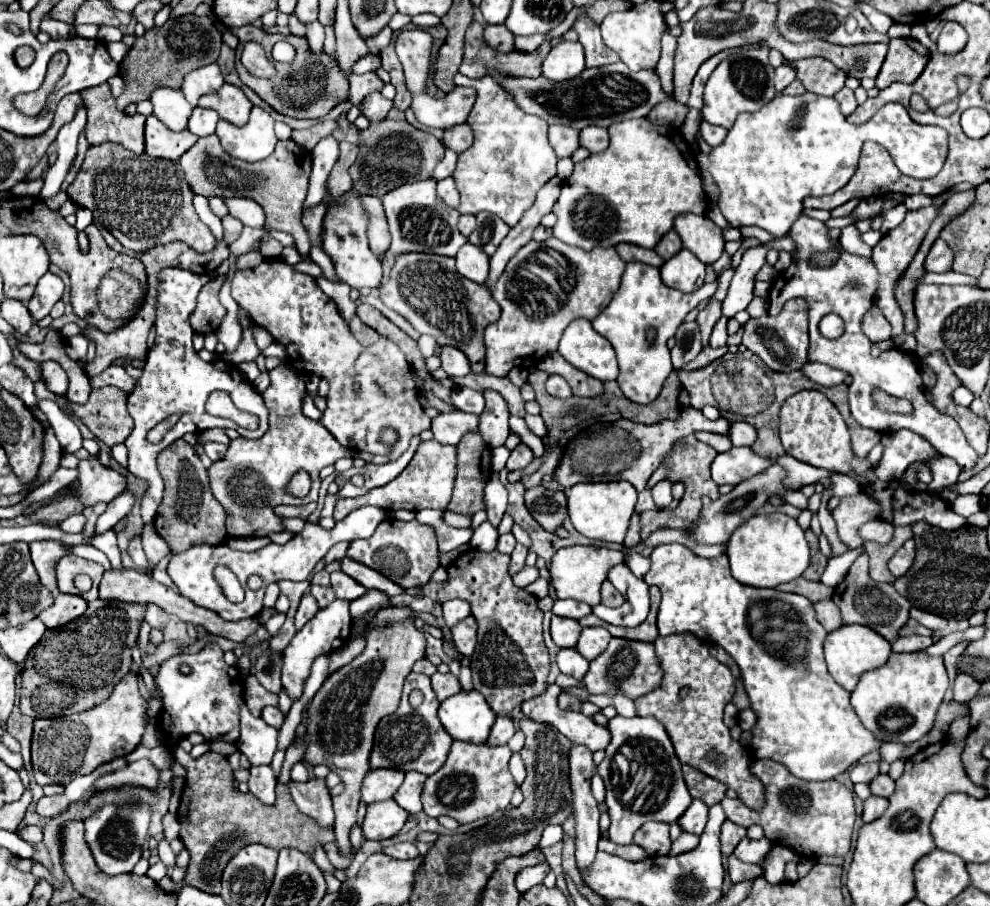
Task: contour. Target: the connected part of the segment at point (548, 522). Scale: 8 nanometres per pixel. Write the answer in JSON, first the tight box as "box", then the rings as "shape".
{"box":[526,486,566,532],"shape":[[[542,486],[528,488],[526,490],[526,508],[546,530],[556,532],[556,528],[560,528],[566,518],[566,494],[548,492]]]}

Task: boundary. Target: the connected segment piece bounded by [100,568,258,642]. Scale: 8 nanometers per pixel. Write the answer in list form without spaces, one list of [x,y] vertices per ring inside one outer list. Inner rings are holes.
[[[122,568],[122,570],[106,570],[104,576],[102,576],[102,582],[100,582],[100,598],[102,600],[126,600],[126,602],[144,602],[144,604],[156,604],[160,606],[162,610],[166,610],[168,614],[174,614],[178,616],[180,620],[184,622],[192,622],[196,626],[204,626],[208,632],[216,634],[216,636],[224,636],[224,638],[230,638],[230,640],[236,640],[236,642],[242,642],[246,640],[246,636],[250,636],[252,632],[256,632],[258,628],[258,620],[256,618],[248,618],[248,620],[236,620],[236,622],[228,622],[220,616],[216,616],[216,612],[208,610],[208,608],[200,608],[196,604],[192,604],[188,598],[180,596],[178,592],[174,592],[172,588],[152,580],[150,576],[146,576],[144,572],[136,570],[136,568]]]

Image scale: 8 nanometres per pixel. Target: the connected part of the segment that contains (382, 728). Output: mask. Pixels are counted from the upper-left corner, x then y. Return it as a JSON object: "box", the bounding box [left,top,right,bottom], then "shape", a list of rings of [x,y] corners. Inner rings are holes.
{"box":[370,672,452,776],"shape":[[[410,672],[404,682],[402,702],[400,702],[398,710],[394,714],[382,718],[376,728],[374,746],[372,746],[372,754],[370,754],[370,768],[400,768],[402,772],[416,770],[426,776],[440,770],[442,764],[446,762],[448,752],[450,752],[452,736],[444,730],[444,726],[438,720],[438,714],[436,714],[438,706],[440,706],[440,702],[436,700],[436,696],[432,692],[430,678],[424,674]],[[414,688],[424,692],[424,702],[416,710],[408,704],[408,694]]]}

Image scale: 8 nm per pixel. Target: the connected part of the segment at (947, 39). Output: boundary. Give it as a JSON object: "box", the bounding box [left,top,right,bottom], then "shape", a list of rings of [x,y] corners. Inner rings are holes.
{"box":[936,22,966,52],"shape":[[[946,22],[936,44],[938,44],[940,52],[960,52],[966,44],[964,26],[956,24],[956,22]]]}

